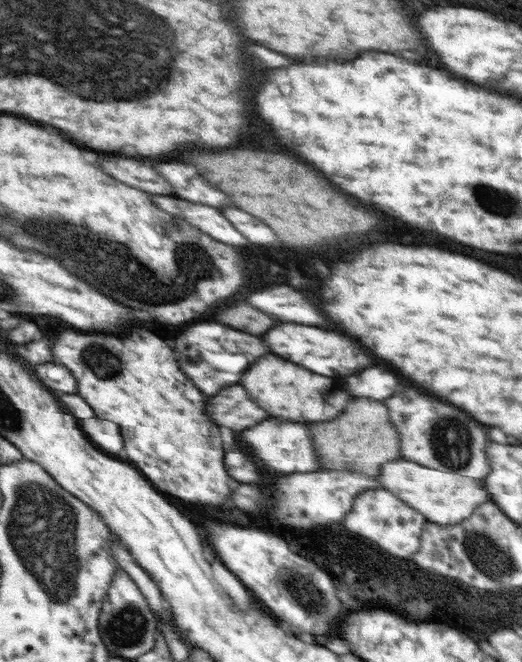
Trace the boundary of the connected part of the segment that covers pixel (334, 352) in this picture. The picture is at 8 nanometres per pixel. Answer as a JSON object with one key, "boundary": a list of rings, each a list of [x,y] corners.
{"boundary":[[[282,322],[268,330],[264,334],[264,340],[268,340],[268,346],[274,354],[278,354],[284,360],[292,360],[294,364],[300,364],[308,368],[310,372],[320,372],[322,376],[352,376],[360,370],[372,366],[374,358],[352,338],[332,332],[332,330],[320,330],[316,326],[302,326],[292,322]]]}

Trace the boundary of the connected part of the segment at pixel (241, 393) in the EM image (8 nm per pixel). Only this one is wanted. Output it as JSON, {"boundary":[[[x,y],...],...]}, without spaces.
{"boundary":[[[232,386],[218,392],[218,396],[214,396],[210,402],[210,416],[216,420],[216,424],[232,430],[244,430],[270,418],[268,412],[250,400],[246,388],[242,386]]]}

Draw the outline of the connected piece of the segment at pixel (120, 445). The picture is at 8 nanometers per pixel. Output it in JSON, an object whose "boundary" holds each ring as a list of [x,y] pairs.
{"boundary":[[[102,418],[84,420],[84,430],[108,452],[124,454],[126,438],[122,436],[122,426],[116,422],[108,422]]]}

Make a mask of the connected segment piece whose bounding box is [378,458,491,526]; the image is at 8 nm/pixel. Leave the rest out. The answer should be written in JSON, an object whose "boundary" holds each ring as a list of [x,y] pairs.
{"boundary":[[[400,458],[391,463],[384,463],[380,468],[378,480],[382,481],[385,489],[400,497],[400,500],[423,513],[427,522],[446,526],[470,518],[476,507],[491,500],[491,495],[482,480],[472,480],[460,474],[455,471],[440,472],[440,469],[429,469],[425,465],[416,464],[415,461]]]}

